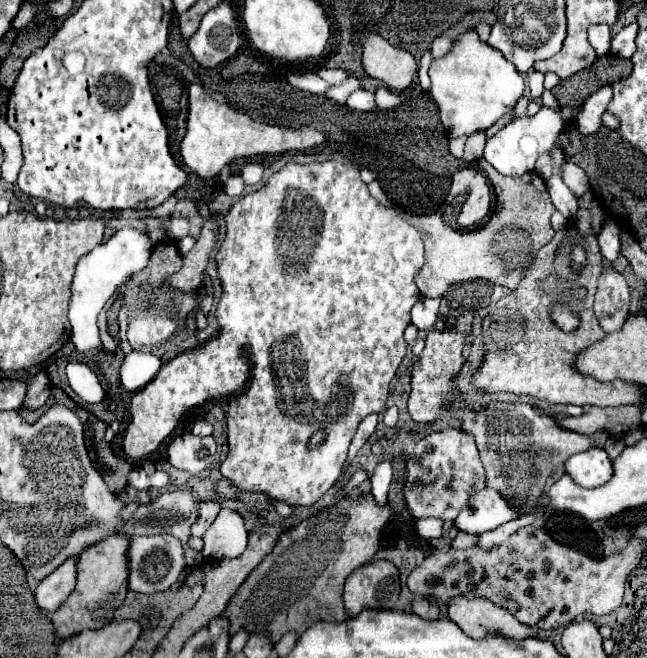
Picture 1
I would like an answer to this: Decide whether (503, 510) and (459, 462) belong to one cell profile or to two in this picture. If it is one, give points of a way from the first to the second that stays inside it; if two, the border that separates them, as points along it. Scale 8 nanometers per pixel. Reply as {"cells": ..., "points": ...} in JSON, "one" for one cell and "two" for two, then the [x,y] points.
{"cells":"two","points":[[452,524],[457,513],[460,513],[461,507],[465,505],[466,498],[471,493],[480,491],[487,485]]}

